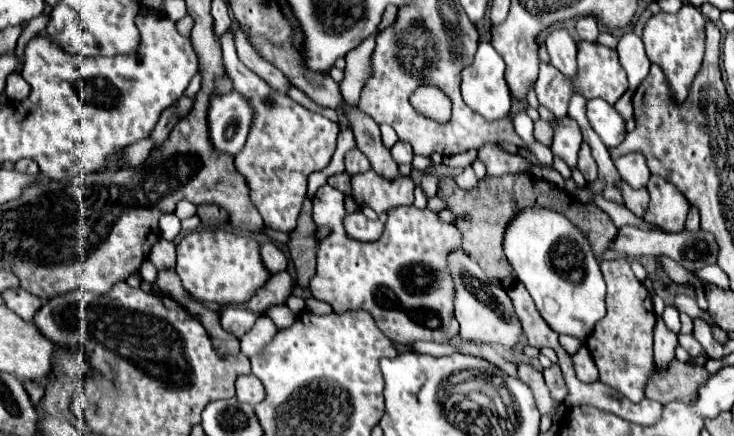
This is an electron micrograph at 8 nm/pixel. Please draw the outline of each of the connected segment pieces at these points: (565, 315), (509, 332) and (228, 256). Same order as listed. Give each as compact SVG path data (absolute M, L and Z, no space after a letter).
M526 207L506 225L502 247L544 321L558 333L586 341L606 311L606 283L586 235L558 211Z
M462 249L448 257L448 265L452 267L456 283L456 319L460 323L460 337L466 341L500 345L506 351L516 349L522 337L522 325L508 293L500 285L488 283L482 269L472 259L468 259Z
M210 229L186 233L176 243L176 273L182 279L186 291L202 301L218 305L246 305L248 299L268 281L268 271L260 263L260 245L236 231Z

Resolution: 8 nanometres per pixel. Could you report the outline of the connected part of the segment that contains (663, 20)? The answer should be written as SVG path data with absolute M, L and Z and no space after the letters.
M686 3L686 5L682 5L682 9L676 15L658 13L644 27L642 41L646 47L646 55L652 63L660 65L662 71L668 75L670 87L672 87L678 103L686 99L688 87L692 85L696 69L700 69L702 57L704 57L704 39L706 39L704 23L706 23L706 19L702 17L702 13L694 5Z

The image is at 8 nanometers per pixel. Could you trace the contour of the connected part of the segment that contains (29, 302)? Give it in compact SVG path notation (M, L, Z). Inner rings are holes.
M22 287L8 289L2 293L2 297L4 297L4 305L16 315L20 315L24 321L32 321L34 313L42 307L40 299L36 295L28 295L28 291L24 291Z

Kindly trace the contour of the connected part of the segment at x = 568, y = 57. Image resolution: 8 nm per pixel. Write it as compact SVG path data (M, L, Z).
M552 29L546 37L546 49L552 57L552 65L566 77L576 77L576 45L568 31L564 29Z

